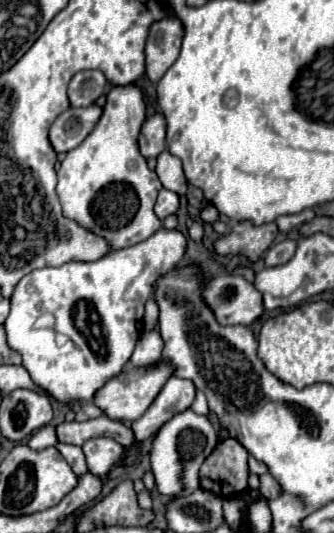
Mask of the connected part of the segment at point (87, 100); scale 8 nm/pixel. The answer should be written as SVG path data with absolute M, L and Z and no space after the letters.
M89 69L79 71L69 83L69 99L71 107L87 107L107 89L107 79L101 71Z

